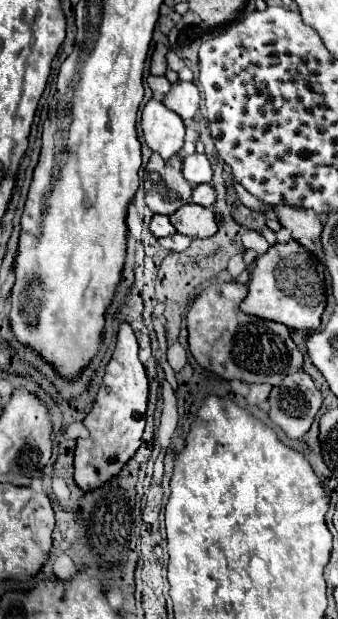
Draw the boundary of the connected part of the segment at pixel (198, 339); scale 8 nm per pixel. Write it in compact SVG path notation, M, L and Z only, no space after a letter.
M234 281L214 283L198 295L186 315L190 353L206 371L226 381L278 385L284 375L302 367L302 353L294 345L286 325L242 313L238 309L242 297L246 297L246 285Z

